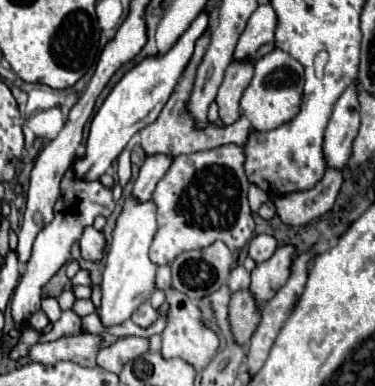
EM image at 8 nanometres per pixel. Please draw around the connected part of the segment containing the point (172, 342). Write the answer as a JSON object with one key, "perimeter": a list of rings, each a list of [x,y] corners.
{"perimeter":[[[169,288],[165,294],[167,294],[165,302],[169,304],[169,310],[167,310],[167,326],[161,332],[163,358],[183,358],[191,366],[195,366],[195,370],[203,370],[219,350],[219,336],[203,324],[199,306],[187,294],[181,294],[179,290],[173,288]]]}

